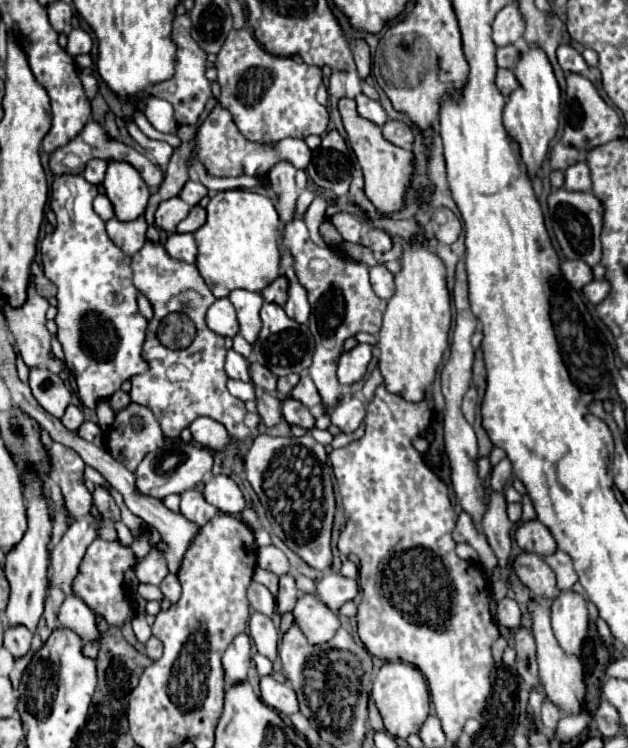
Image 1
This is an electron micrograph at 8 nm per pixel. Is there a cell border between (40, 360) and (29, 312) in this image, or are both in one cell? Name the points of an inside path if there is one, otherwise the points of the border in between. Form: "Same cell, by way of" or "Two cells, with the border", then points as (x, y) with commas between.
Same cell, by way of (46, 348)

